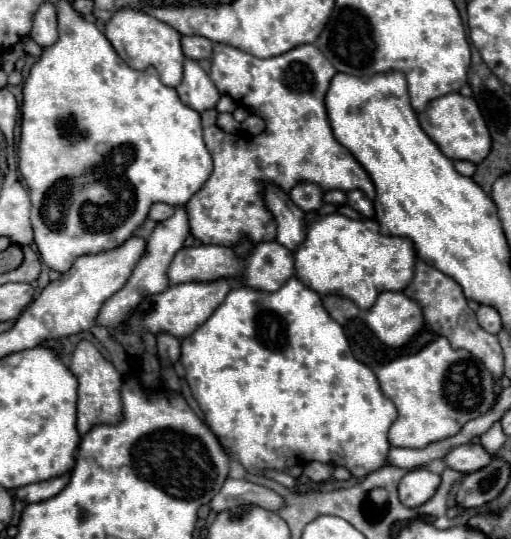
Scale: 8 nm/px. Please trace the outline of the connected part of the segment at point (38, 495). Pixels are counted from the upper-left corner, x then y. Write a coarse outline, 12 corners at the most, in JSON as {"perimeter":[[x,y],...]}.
{"perimeter":[[68,474],[16,490],[16,498],[32,504],[56,496]]}

